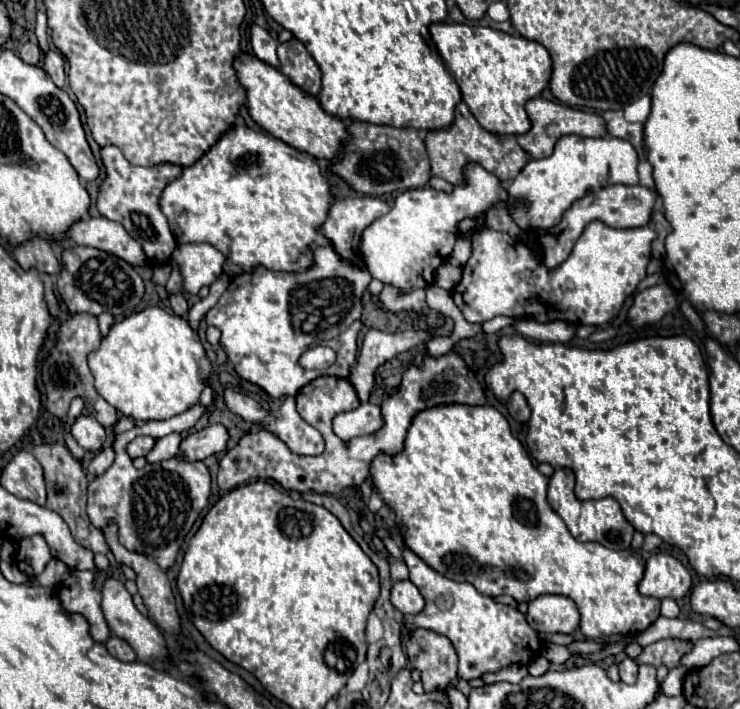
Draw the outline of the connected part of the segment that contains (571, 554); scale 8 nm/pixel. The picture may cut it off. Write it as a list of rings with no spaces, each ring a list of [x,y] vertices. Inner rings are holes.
[[[451,404],[451,406],[437,406],[431,410],[423,410],[419,412],[413,422],[411,428],[407,432],[407,440],[405,440],[405,450],[397,456],[377,456],[371,462],[371,476],[373,482],[383,498],[383,502],[387,502],[391,506],[391,510],[395,512],[397,522],[405,528],[403,540],[405,546],[409,546],[419,558],[423,558],[433,570],[437,570],[439,574],[457,580],[457,582],[469,582],[473,584],[481,594],[487,596],[499,596],[499,594],[509,594],[511,598],[515,598],[517,602],[531,602],[533,598],[541,596],[541,594],[561,594],[571,598],[581,614],[581,624],[579,630],[587,640],[607,640],[611,636],[635,636],[641,630],[645,630],[647,626],[651,626],[657,618],[659,618],[659,608],[661,608],[661,600],[657,598],[645,598],[641,594],[637,594],[637,582],[641,582],[641,574],[645,572],[645,560],[639,552],[635,550],[611,550],[601,546],[599,542],[577,542],[565,522],[561,520],[561,516],[549,506],[547,502],[547,476],[543,476],[531,462],[529,454],[525,452],[525,448],[521,446],[521,442],[511,434],[511,426],[507,422],[507,418],[495,410],[493,406],[461,406],[461,404]]]

